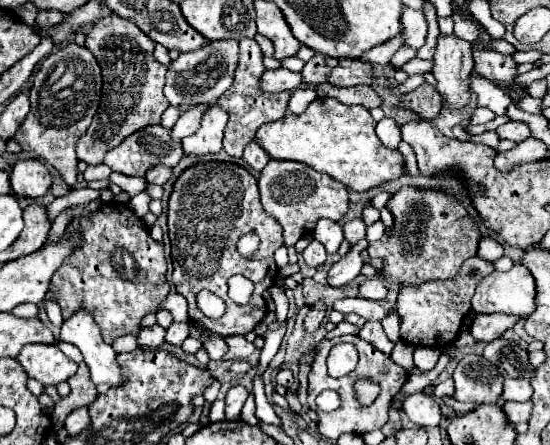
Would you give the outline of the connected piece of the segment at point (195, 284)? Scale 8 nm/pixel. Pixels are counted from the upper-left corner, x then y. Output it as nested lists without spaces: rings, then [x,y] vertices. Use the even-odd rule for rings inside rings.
[[[207,161],[187,167],[177,177],[169,195],[167,219],[169,239],[173,245],[173,283],[177,293],[181,293],[189,303],[189,317],[195,321],[203,319],[201,323],[219,335],[245,335],[253,331],[267,313],[263,291],[275,283],[277,265],[273,253],[283,245],[281,225],[267,217],[259,203],[257,179],[249,173],[249,169],[227,161]],[[243,233],[257,233],[261,239],[259,253],[251,261],[243,259],[235,247]],[[237,273],[255,283],[253,297],[247,305],[237,305],[227,297],[227,279]],[[201,289],[209,289],[225,301],[227,311],[221,319],[207,319],[197,309],[195,295]]]

